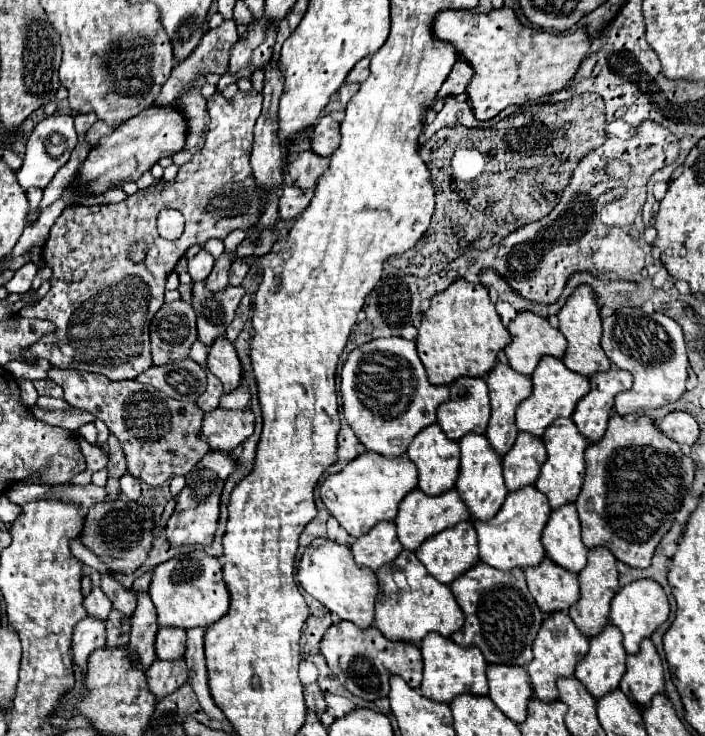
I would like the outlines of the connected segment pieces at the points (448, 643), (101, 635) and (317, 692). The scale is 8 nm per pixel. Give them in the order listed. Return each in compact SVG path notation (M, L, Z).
M426 635L420 643L420 653L424 661L424 681L420 693L438 703L450 703L458 695L488 695L486 681L486 661L478 649L462 649L452 639L442 639L442 635Z
M86 617L74 627L72 661L76 667L82 669L82 675L86 675L86 665L88 665L90 653L94 649L100 649L104 643L106 643L104 621L96 621L92 617Z
M312 683L312 685L306 685L304 687L305 705L308 707L308 711L312 713L324 713L326 711L326 701L324 701L324 693L322 689L318 687L318 683Z

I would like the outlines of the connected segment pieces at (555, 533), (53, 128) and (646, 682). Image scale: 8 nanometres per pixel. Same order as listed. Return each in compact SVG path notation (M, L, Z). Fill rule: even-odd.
M574 503L562 505L552 511L548 525L542 531L542 545L546 557L558 567L580 573L586 567L586 547L582 547L578 511L574 511Z
M52 115L46 117L42 123L36 125L36 129L32 131L28 143L26 143L26 153L24 153L24 165L22 169L16 173L18 175L18 183L28 189L28 187L48 187L50 179L56 175L56 171L68 163L72 149L78 143L78 135L74 131L74 119L70 115Z
M650 639L640 643L638 655L628 655L620 691L630 695L632 701L642 707L650 705L650 699L656 693L664 693L664 667Z

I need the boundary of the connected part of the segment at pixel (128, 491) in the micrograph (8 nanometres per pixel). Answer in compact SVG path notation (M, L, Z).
M130 473L122 475L122 479L120 479L120 489L122 489L122 493L124 493L130 501L138 501L138 497L140 497L140 481L138 481L136 477L132 477Z

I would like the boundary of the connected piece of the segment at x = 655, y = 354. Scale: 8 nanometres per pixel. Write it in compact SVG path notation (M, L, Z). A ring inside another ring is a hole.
M624 307L614 315L602 321L602 349L608 359L618 367L626 369L634 377L630 391L616 395L614 411L622 417L650 411L668 403L676 403L686 391L688 379L688 355L682 327L662 315L662 313L644 313L638 307Z

